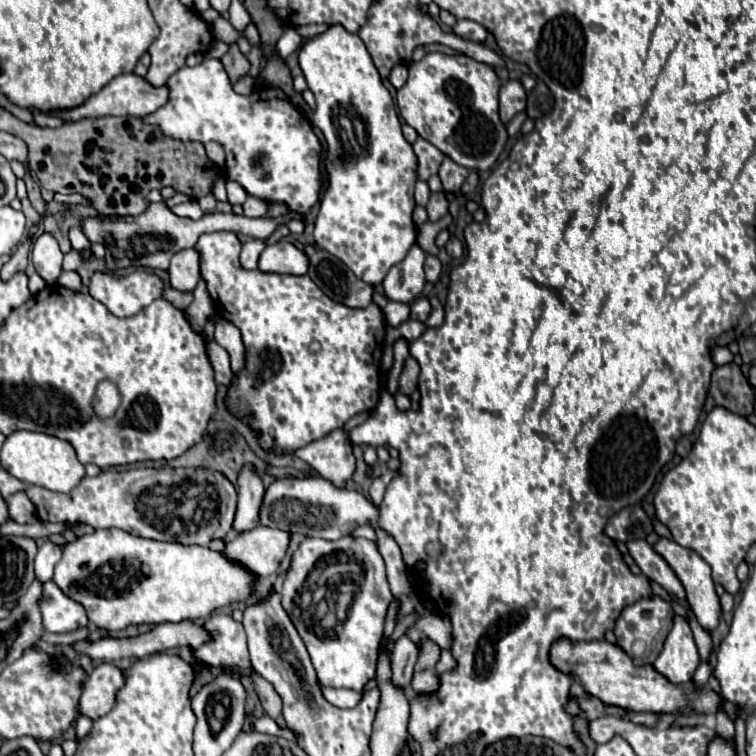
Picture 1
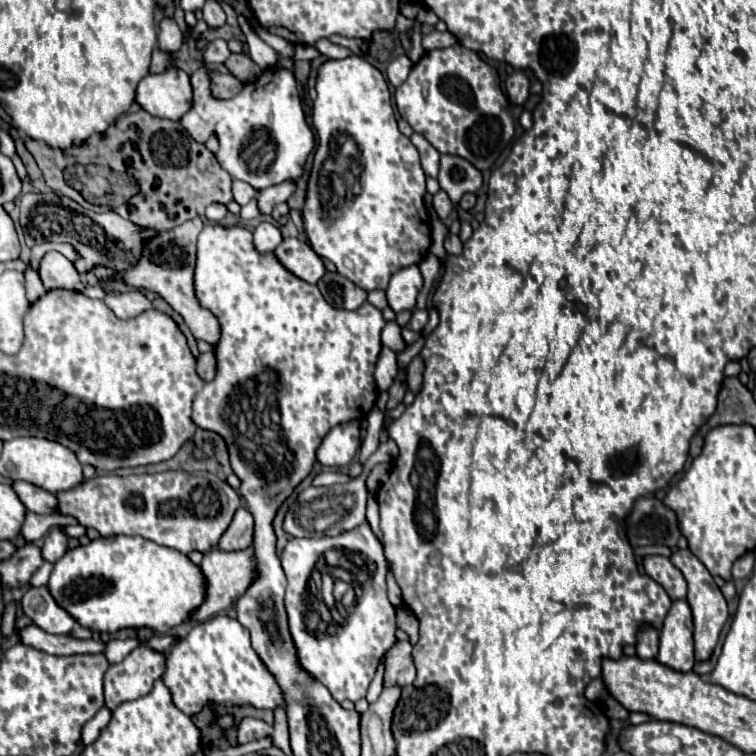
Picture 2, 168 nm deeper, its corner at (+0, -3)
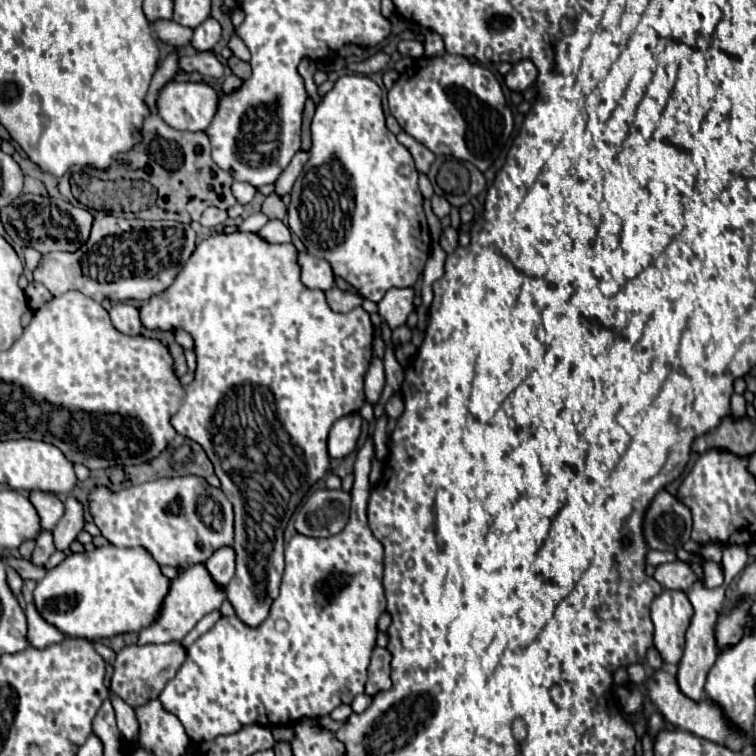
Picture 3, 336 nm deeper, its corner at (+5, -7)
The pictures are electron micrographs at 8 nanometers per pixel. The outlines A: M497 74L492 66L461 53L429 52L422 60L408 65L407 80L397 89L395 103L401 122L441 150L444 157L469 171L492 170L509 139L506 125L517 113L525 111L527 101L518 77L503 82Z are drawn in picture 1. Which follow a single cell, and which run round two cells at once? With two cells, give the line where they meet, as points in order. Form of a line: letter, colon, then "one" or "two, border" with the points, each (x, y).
A: two, border (503, 82), (498, 92), (498, 113), (500, 119), (506, 124)

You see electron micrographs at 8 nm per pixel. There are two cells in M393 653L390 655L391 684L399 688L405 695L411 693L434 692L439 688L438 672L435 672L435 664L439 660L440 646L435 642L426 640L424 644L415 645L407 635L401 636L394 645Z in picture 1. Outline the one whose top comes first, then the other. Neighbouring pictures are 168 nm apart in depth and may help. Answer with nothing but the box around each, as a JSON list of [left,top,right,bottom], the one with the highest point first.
[[390,635,420,695],[411,640,440,693]]

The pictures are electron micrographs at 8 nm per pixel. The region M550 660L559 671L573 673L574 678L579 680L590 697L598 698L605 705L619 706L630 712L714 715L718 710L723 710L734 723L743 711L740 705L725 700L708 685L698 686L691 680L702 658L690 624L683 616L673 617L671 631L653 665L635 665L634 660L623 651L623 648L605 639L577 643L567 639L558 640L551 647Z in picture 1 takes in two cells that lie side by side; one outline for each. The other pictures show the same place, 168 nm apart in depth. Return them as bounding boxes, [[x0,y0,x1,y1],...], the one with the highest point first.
[[652,615,701,684],[550,639,742,723]]

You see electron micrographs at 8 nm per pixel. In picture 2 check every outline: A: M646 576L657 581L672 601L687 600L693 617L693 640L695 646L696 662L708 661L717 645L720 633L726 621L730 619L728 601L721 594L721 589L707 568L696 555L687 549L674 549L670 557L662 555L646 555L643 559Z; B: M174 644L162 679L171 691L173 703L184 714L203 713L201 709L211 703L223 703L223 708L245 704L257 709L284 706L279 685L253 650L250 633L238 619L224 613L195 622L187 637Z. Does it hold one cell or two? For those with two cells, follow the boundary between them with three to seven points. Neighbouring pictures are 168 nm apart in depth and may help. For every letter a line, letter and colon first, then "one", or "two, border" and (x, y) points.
A: two, border (669, 557), (670, 562), (684, 578), (687, 586), (686, 599)
B: one

